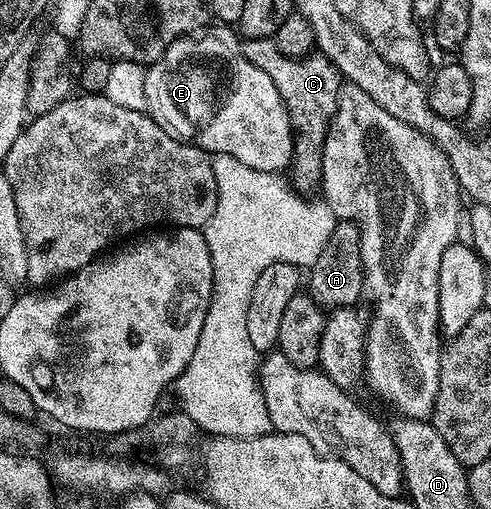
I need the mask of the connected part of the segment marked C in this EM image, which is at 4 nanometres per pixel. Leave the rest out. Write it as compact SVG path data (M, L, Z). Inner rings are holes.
M274 38L243 39L243 52L249 61L253 61L277 85L277 93L287 103L287 112L291 118L291 129L295 132L295 155L291 158L289 182L300 193L311 193L320 186L323 178L323 146L327 140L327 130L335 117L341 76L325 56L312 53L302 59L285 57L277 49Z

